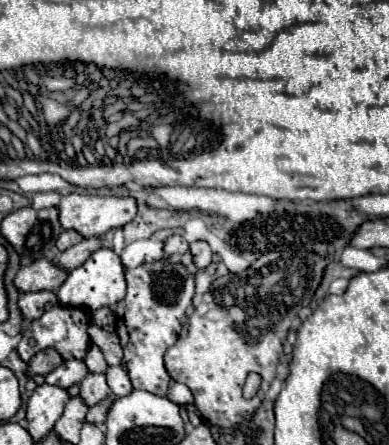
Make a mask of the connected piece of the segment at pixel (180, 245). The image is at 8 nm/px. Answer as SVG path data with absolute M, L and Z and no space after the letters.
M172 234L172 236L166 240L166 244L164 244L164 250L166 250L170 256L178 256L178 254L184 254L184 252L188 252L188 242L186 242L182 236L178 236L178 234Z

